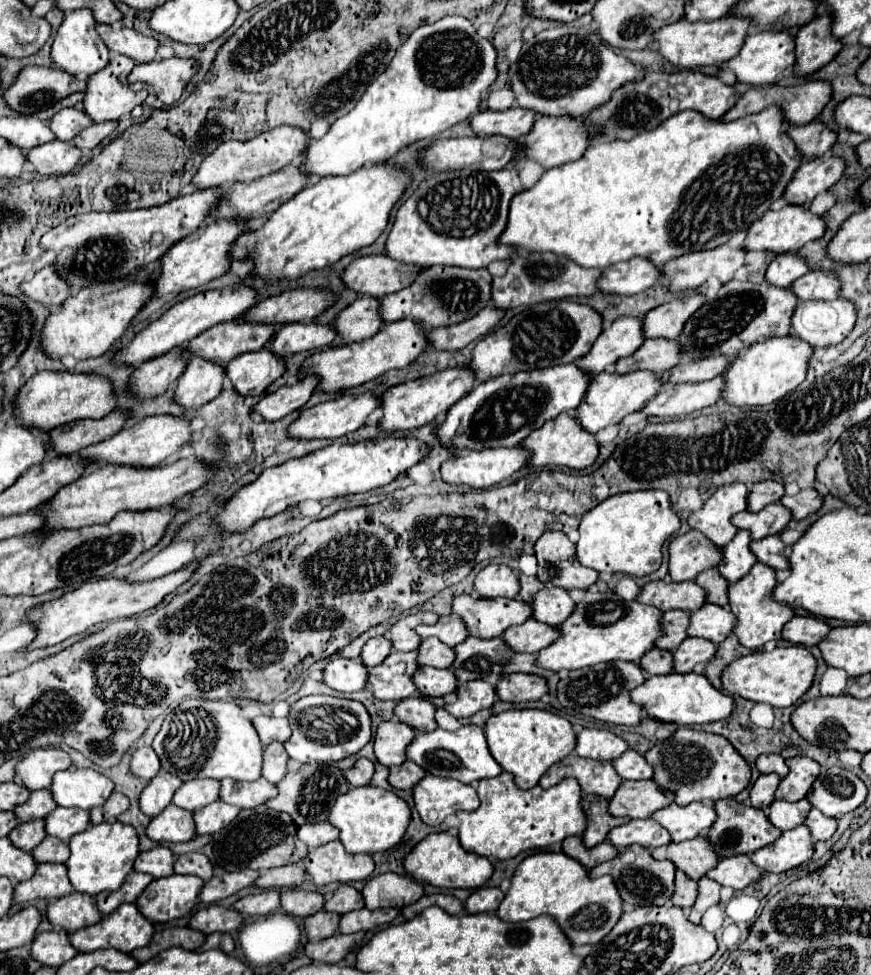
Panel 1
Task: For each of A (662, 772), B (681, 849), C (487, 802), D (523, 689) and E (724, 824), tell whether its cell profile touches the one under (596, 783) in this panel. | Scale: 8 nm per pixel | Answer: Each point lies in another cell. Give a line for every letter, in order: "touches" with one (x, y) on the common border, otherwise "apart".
A: apart
B: apart
C: touches (562, 780)
D: apart
E: apart

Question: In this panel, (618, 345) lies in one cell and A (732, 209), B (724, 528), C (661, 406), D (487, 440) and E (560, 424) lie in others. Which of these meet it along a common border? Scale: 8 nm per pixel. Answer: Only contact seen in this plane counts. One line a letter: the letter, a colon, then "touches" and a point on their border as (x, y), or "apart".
A: apart
B: apart
C: apart
D: touches (583, 369)
E: apart

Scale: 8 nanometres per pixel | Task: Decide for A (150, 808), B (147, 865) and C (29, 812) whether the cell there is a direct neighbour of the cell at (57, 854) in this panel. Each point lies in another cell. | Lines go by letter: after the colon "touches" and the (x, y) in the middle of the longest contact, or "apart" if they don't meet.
A: apart
B: apart
C: apart

